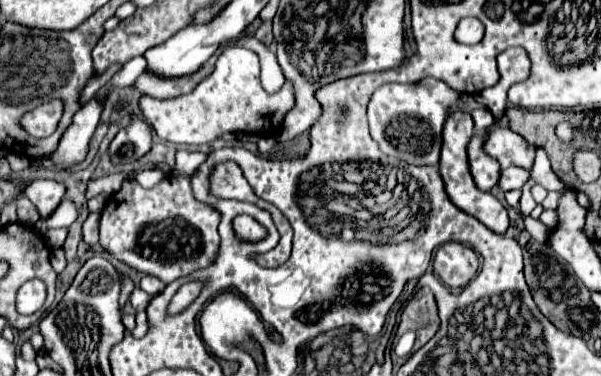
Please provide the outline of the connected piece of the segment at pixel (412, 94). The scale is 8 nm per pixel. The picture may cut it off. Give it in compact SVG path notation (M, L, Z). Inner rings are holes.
M425 78L417 84L385 84L369 102L369 130L379 150L387 156L415 166L437 166L441 150L441 130L447 112L457 104L461 94L441 80Z

